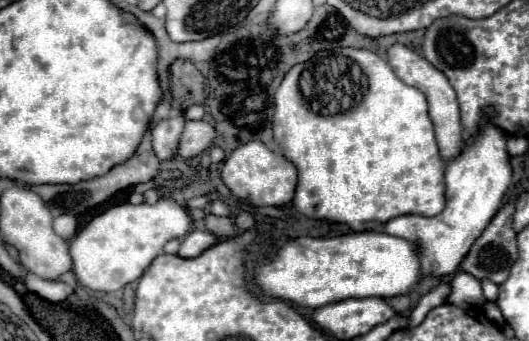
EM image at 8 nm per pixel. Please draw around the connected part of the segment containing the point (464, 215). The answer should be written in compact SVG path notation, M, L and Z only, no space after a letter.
M485 107L483 119L477 125L477 135L465 139L461 153L457 153L445 171L447 205L439 215L401 215L385 225L385 233L403 237L419 245L423 275L451 275L467 255L473 241L483 233L489 221L503 205L503 197L511 187L511 157L507 153L507 133L493 123L495 107Z

